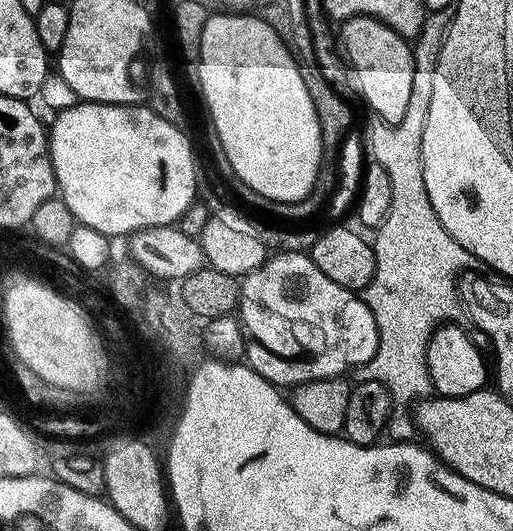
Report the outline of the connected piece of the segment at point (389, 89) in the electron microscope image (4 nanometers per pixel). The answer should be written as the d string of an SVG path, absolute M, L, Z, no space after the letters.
M364 16L359 18L347 18L340 23L341 26L341 42L345 45L345 50L349 53L349 62L353 65L353 70L357 73L357 82L361 85L361 94L365 97L365 102L371 109L377 113L376 117L383 122L398 122L403 120L403 114L407 112L407 102L411 100L411 86L413 84L413 52L410 43L406 39L400 38L396 32L389 26L384 26L378 18L366 18Z

